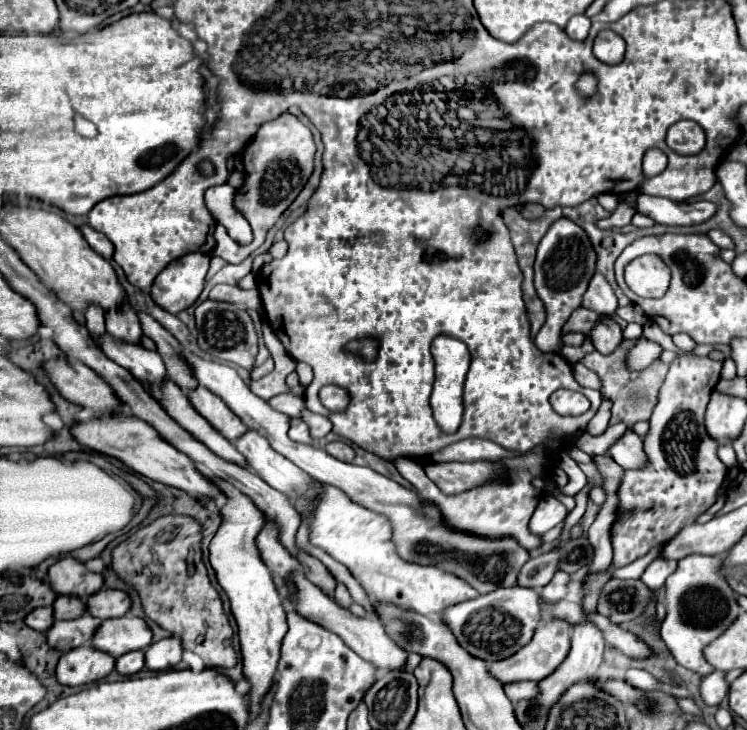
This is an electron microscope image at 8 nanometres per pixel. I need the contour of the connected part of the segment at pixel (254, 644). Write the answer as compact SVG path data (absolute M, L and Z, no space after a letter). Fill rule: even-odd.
M214 479L214 483L224 491L228 501L222 507L224 523L220 525L220 529L216 531L210 543L210 565L216 571L216 579L220 587L226 591L230 599L230 609L238 625L242 671L250 685L248 691L250 709L258 709L262 699L274 685L274 673L280 659L280 645L288 631L286 613L284 613L282 599L274 587L272 575L262 563L260 553L254 545L254 537L262 527L260 509L232 485L226 485L224 481L218 479Z

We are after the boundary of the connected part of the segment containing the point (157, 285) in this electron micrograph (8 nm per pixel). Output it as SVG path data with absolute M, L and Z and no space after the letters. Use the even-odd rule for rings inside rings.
M188 253L186 257L166 265L166 269L162 269L162 273L154 279L150 293L152 299L172 315L190 307L202 293L208 261L208 255Z

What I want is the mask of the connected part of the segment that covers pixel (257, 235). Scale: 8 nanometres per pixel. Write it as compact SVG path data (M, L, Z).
M282 113L280 117L264 123L244 149L244 185L234 195L234 207L248 219L254 233L254 241L250 245L236 245L236 241L228 235L226 227L216 225L214 237L218 245L214 253L222 253L220 257L227 263L238 264L250 256L252 251L256 251L264 243L268 229L276 223L276 219L296 199L296 195L308 181L314 169L314 153L316 145L310 129L304 127L294 115Z

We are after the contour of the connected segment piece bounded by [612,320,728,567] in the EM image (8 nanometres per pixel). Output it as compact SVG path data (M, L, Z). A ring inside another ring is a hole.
M649 320L643 326L643 336L656 340L663 348L671 348L676 357L658 393L658 403L650 417L650 431L644 437L648 461L638 471L626 471L618 489L620 507L612 527L614 567L624 567L644 557L652 547L672 539L682 527L694 523L716 503L716 493L728 475L728 467L716 455L718 441L708 435L704 425L706 405L712 389L720 381L722 361L680 351L671 336Z

